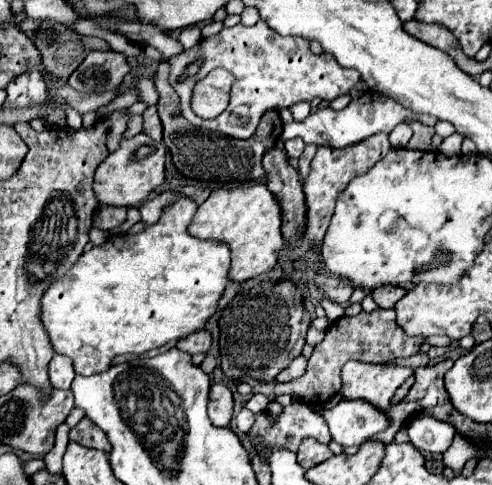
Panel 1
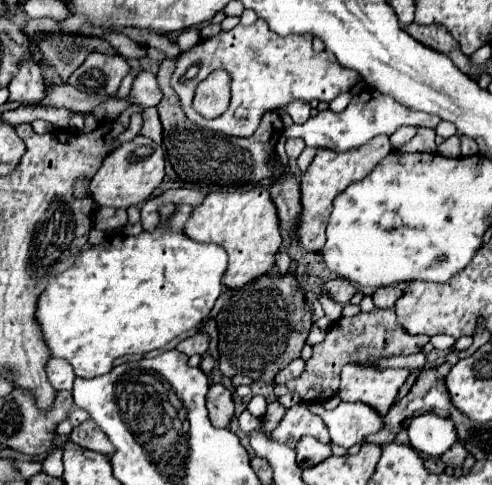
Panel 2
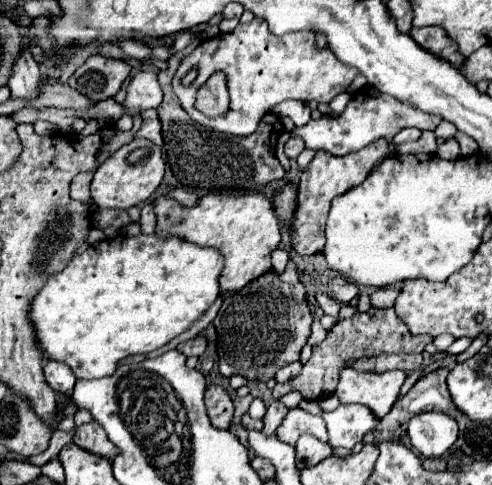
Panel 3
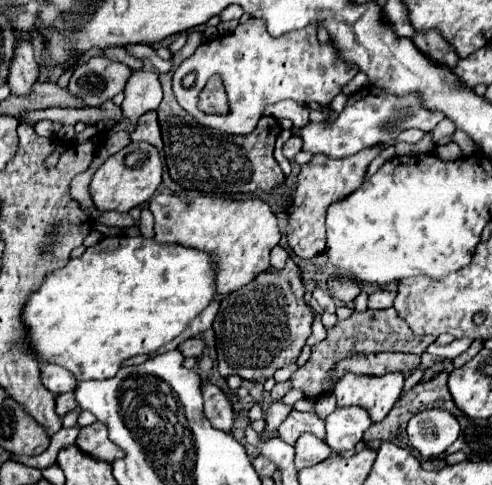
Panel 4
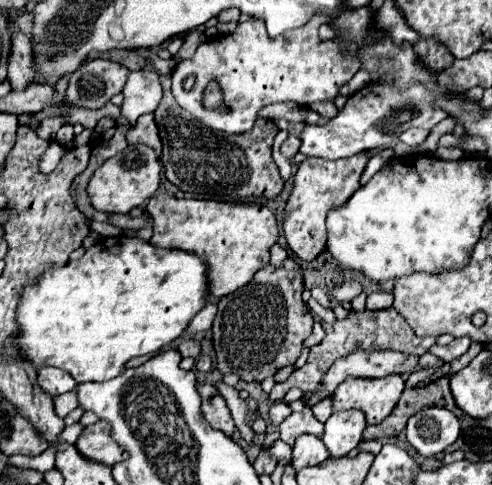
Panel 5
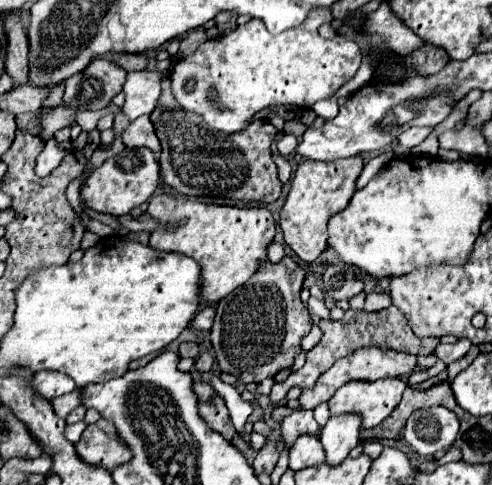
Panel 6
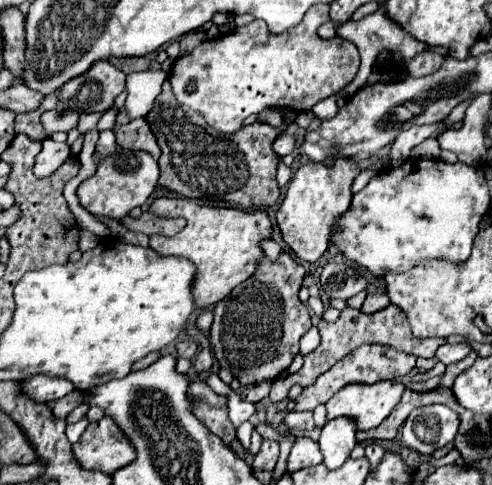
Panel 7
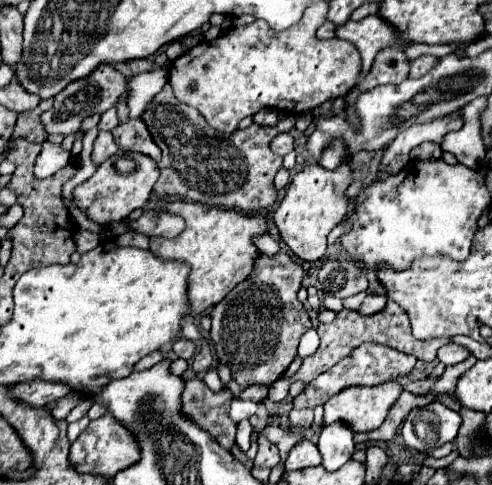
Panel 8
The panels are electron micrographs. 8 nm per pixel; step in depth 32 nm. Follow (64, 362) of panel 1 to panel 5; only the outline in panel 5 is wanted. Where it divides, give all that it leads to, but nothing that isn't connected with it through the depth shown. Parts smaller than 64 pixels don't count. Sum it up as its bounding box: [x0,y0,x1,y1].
[38,368,76,396]

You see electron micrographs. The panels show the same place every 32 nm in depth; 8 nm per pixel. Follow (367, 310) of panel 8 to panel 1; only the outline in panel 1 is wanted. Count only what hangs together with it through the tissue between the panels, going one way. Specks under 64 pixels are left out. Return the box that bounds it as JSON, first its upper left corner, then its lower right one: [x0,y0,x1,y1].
[372,284,406,308]

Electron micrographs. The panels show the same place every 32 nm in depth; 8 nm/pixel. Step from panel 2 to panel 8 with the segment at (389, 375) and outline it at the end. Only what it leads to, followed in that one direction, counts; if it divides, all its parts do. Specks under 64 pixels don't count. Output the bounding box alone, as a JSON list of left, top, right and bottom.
[324,382,404,432]

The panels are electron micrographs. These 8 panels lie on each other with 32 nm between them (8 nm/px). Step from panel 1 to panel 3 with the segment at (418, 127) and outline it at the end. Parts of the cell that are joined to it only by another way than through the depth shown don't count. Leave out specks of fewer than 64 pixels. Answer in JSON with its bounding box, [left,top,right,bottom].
[396,130,436,154]

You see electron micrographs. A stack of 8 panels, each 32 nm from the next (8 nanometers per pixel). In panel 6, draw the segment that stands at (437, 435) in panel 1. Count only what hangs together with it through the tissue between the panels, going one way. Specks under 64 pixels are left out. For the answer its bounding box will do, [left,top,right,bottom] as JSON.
[404,406,458,458]

